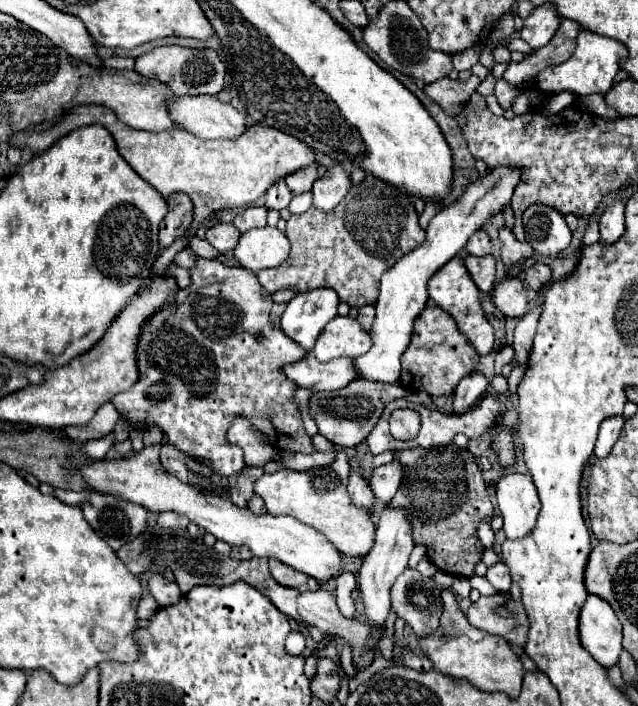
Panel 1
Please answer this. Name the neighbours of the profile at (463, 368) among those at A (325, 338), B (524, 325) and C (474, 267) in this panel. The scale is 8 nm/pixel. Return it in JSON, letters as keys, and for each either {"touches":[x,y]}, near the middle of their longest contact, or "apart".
{"A":"apart","B":"apart","C":"apart"}

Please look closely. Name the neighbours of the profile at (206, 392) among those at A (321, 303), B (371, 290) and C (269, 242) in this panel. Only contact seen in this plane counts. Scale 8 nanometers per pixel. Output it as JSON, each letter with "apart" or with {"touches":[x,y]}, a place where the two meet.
{"A":{"touches":[292,340]},"B":{"touches":[262,285]},"C":{"touches":[248,269]}}

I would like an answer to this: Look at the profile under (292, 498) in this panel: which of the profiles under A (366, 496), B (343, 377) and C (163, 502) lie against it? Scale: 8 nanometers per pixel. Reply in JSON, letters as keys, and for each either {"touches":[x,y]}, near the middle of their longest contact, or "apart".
{"A":{"touches":[348,493]},"B":"apart","C":{"touches":[309,526]}}

